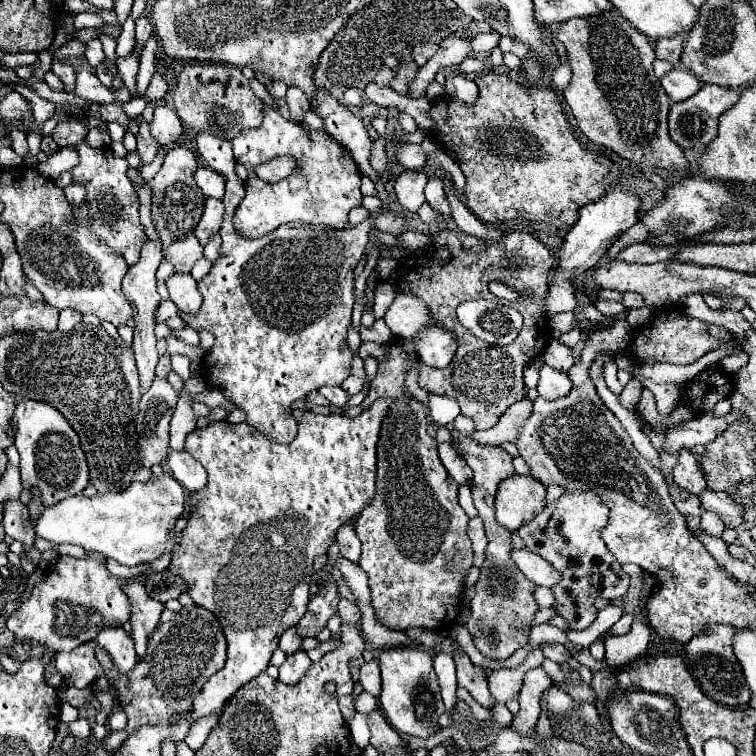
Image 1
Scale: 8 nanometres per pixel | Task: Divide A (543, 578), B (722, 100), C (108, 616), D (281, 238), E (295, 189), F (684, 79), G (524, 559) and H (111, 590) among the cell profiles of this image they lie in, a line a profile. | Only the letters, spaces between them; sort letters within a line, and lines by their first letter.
A G
B
C H
D
E
F

